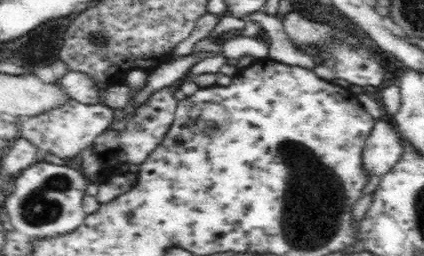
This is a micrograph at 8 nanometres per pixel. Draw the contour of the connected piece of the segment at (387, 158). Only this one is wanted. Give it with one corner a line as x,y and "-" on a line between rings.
383,116
374,121
374,129
371,130
361,154
367,177
385,174
395,166
403,154
400,143
400,134
392,120

